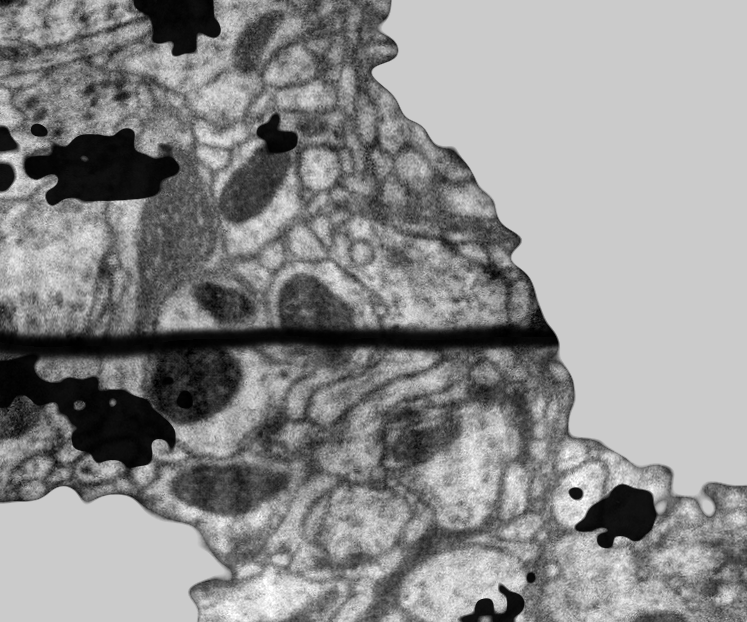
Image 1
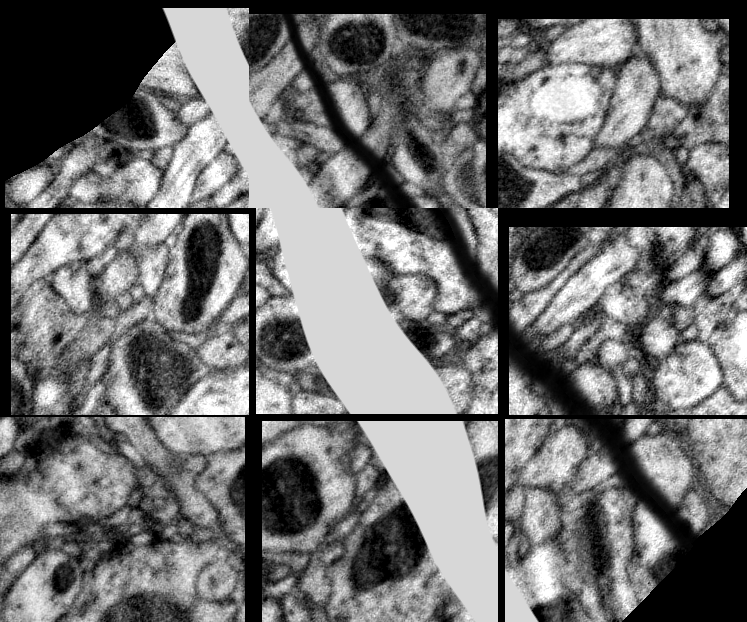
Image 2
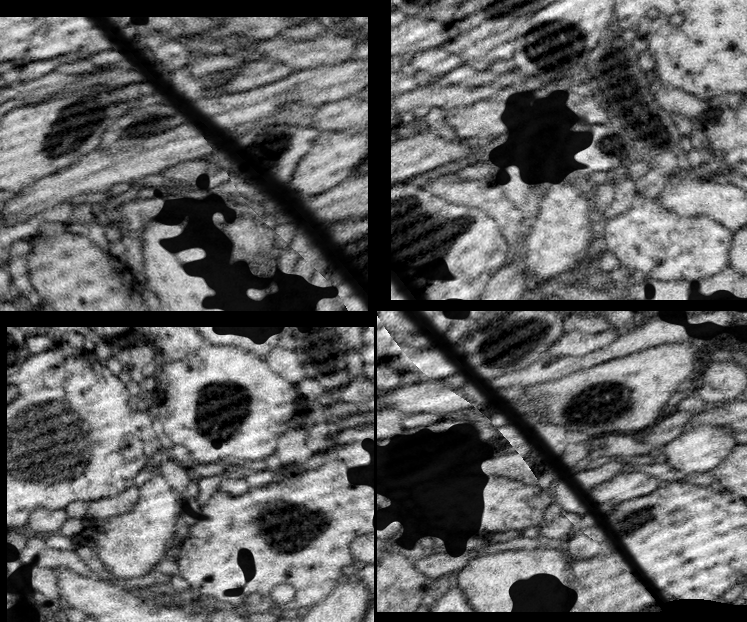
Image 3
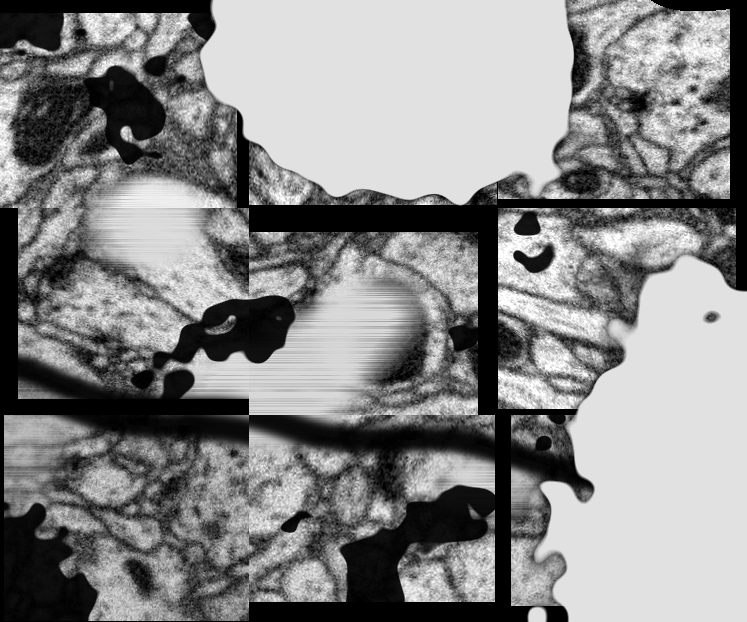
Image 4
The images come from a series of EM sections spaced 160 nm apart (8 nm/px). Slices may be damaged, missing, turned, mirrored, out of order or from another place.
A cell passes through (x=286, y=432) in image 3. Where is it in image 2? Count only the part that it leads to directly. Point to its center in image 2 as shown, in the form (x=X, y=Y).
(x=450, y=382)

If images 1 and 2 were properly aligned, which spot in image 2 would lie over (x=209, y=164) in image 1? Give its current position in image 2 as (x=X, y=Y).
(x=158, y=301)

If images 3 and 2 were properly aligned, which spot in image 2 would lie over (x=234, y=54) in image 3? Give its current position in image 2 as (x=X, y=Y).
(x=111, y=172)

